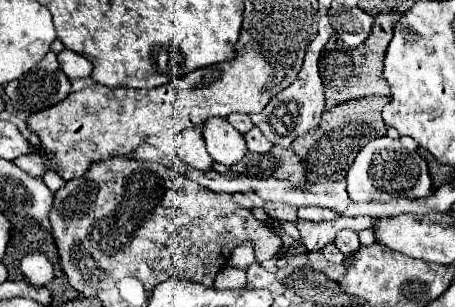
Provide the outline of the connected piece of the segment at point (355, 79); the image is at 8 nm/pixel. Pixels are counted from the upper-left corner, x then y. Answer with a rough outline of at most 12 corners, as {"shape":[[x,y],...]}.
{"shape":[[390,36],[354,50],[322,52],[344,66],[328,66],[326,110],[372,96],[390,96],[382,60]]}

